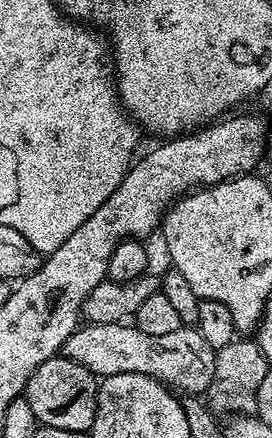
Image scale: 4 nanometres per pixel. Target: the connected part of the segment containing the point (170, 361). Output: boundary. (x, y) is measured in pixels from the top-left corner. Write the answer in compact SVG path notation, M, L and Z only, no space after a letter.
M130 322L110 323L87 323L76 327L75 331L63 343L61 350L62 358L69 361L77 361L85 369L89 369L96 377L106 377L117 373L145 373L153 377L159 383L165 384L176 393L182 393L187 397L199 397L207 392L213 379L213 365L215 364L216 348L201 337L201 333L194 326L184 325L178 327L174 333L165 333L158 337L152 337L150 333L141 333Z

